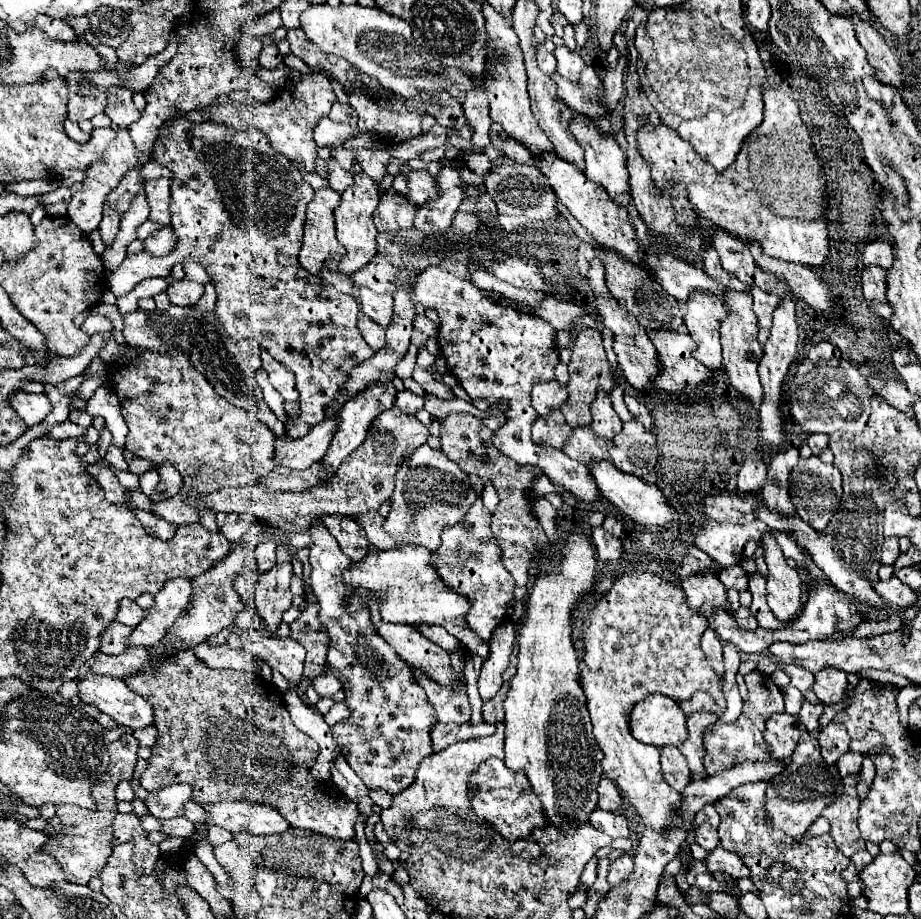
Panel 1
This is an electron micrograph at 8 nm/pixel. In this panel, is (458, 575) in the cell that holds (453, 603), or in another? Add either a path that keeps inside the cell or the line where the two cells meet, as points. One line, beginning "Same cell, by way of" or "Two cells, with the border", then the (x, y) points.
Two cells, with the border (439, 574), (445, 585), (449, 586), (449, 589), (455, 590), (458, 594), (468, 598), (469, 610), (467, 615), (465, 615), (465, 619)

